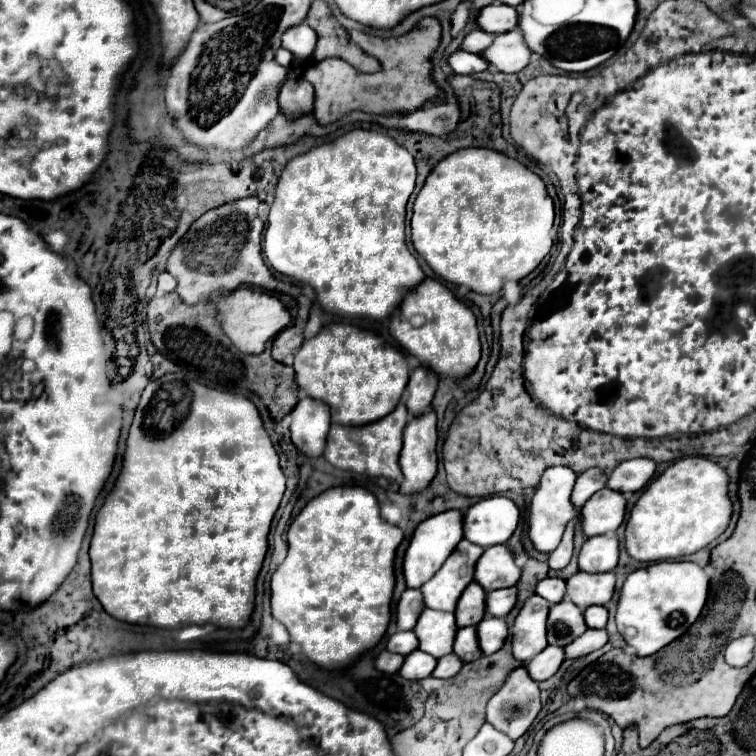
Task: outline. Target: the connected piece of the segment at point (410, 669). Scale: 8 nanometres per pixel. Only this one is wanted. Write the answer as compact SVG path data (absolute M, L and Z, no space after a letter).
M420 649L412 651L406 659L404 659L404 665L400 669L400 675L402 677L408 677L408 679L426 679L428 675L432 675L432 671L436 669L436 663L438 659L428 655L428 653L422 653Z

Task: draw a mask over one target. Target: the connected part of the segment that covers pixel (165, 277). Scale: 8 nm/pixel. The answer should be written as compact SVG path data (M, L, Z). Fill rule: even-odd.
M162 273L158 277L158 291L162 291L162 295L176 291L176 279L170 273Z

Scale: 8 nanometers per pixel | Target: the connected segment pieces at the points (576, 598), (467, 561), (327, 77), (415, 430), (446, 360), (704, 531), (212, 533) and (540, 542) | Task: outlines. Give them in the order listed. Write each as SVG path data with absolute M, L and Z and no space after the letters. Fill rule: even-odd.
M578 571L574 577L566 581L566 595L580 609L590 605L606 605L614 595L616 575L614 571L606 573L586 573Z
M462 539L440 571L420 587L426 607L454 611L462 591L474 581L474 567L482 553L484 549L480 545L472 545L468 539Z
M436 17L422 19L414 31L398 39L378 39L376 37L376 59L386 65L380 73L362 75L354 71L348 63L338 59L324 59L306 67L302 77L310 81L316 89L314 117L326 127L336 123L350 111L366 111L374 115L388 113L414 113L422 109L428 101L442 101L444 91L432 79L432 53L438 49L442 39L442 25ZM342 69L344 69L344 89L342 89Z
M428 411L424 417L414 417L404 429L404 447L400 453L400 469L404 481L400 493L424 491L436 475L436 413Z
M426 279L424 285L396 309L396 315L390 317L390 335L408 355L418 359L418 365L426 365L434 373L454 381L466 379L482 355L474 313L458 301L448 287L434 279Z
M692 455L692 457L682 457L674 461L660 477L656 477L644 489L634 509L630 511L630 517L626 523L626 551L630 553L630 557L636 561L678 559L710 545L714 539L718 539L726 531L734 513L728 485L730 485L730 475L726 473L726 469L708 457Z
M152 381L138 403L134 421L130 425L130 433L126 439L126 451L122 457L122 467L120 475L116 477L116 483L112 491L106 495L98 515L96 515L96 525L94 525L94 535L90 541L90 561L92 561L92 589L98 601L102 603L104 611L120 621L126 623L144 623L150 627L160 627L160 629L180 629L188 625L206 625L212 623L216 627L228 627L228 629L244 629L250 621L250 615L254 611L254 597L256 597L256 577L260 573L266 549L268 549L268 531L272 517L280 505L280 499L286 489L286 477L278 465L278 455L270 443L270 437L262 425L262 419L254 407L254 403L242 395L234 393L224 393L216 389L208 389L196 381L187 384L192 392L190 413L188 421L176 429L176 433L168 435L144 435L140 433L140 413L144 413L144 405L148 405L148 397L158 389L158 381Z
M564 465L550 467L544 471L542 481L532 497L532 503L530 503L530 539L538 551L546 551L546 553L554 551L556 545L560 545L560 541L562 541L562 535L564 535L568 521L576 519L578 511L570 499L576 477L578 477L576 471L572 471Z

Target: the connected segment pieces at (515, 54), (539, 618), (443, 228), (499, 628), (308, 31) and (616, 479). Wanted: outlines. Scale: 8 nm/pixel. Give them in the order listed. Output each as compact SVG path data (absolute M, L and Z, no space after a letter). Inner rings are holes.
M514 29L502 35L496 35L492 47L488 47L482 57L490 61L490 65L502 73L518 73L522 71L532 57L530 47L526 45L522 31Z
M532 595L520 609L512 629L512 653L518 661L530 661L548 645L546 619L550 607L550 601Z
M460 149L448 157L444 157L428 175L422 191L418 193L416 201L414 201L414 213L412 213L412 221L410 221L410 229L412 229L412 245L416 249L416 253L430 265L430 269L442 277L446 283L452 285L466 285L470 291L480 293L480 295L494 295L502 289L504 279L524 279L526 275L530 275L540 263L542 259L550 253L552 249L552 225L554 225L554 201L546 191L544 181L532 173L530 169L526 169L522 163L518 163L516 159L510 159L498 151L492 149Z
M488 615L484 621L480 621L476 629L478 629L478 643L484 655L496 653L496 649L500 649L508 637L508 625L500 617Z
M296 25L296 29L288 29L288 33L284 33L282 39L282 47L288 49L296 61L310 61L312 53L316 49L316 41L318 35L314 33L314 29L310 25Z
M648 457L624 461L610 475L608 487L614 491L620 491L620 493L642 491L648 485L648 481L654 477L656 465L658 463L654 459L648 459Z

